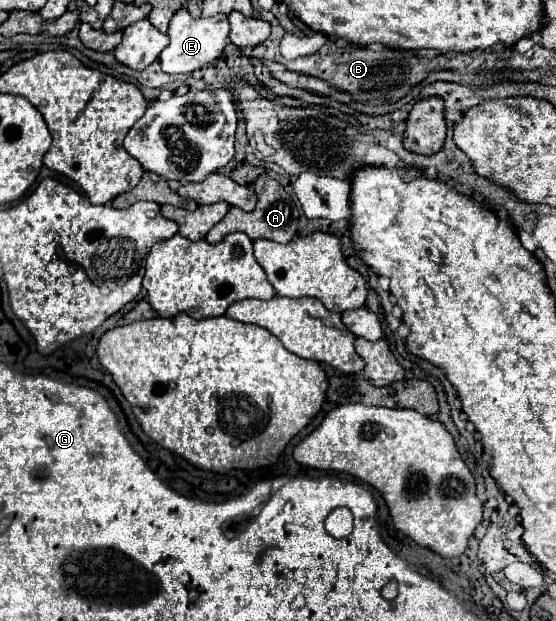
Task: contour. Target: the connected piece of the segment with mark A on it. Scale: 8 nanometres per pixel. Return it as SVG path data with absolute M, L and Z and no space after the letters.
M261 173L259 179L253 183L255 187L255 195L257 195L257 207L251 213L245 213L237 207L231 207L229 213L207 233L207 241L209 243L221 243L225 235L229 233L237 233L243 231L249 239L271 239L277 243L289 243L295 235L297 235L297 221L299 221L299 211L295 207L295 203L291 201L289 193L267 173Z

